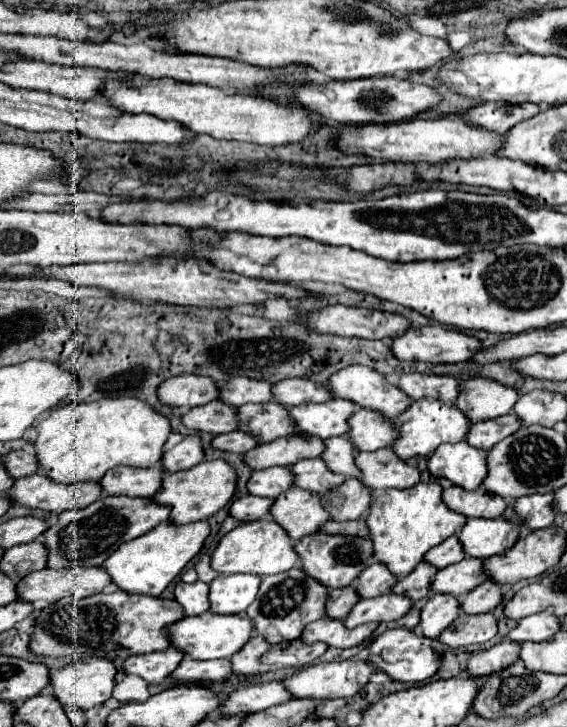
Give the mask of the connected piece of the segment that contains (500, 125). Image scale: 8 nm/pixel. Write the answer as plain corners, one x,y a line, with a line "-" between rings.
480,103
474,109
468,109
468,113
462,117
466,123
508,133
516,123
526,121
534,115
538,115
542,109
540,105
524,103
524,105
510,105
510,103

